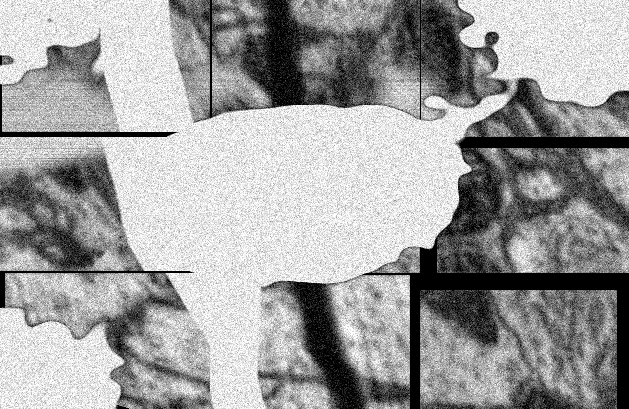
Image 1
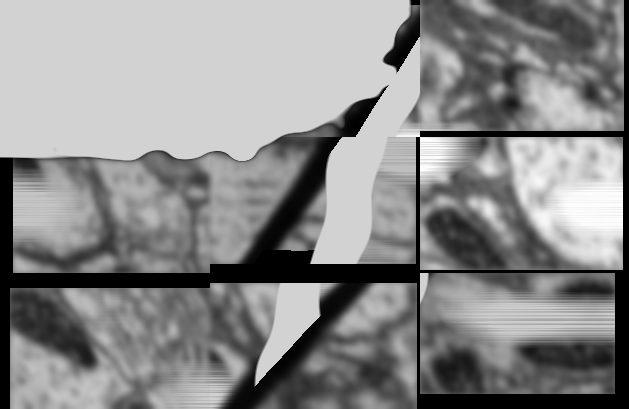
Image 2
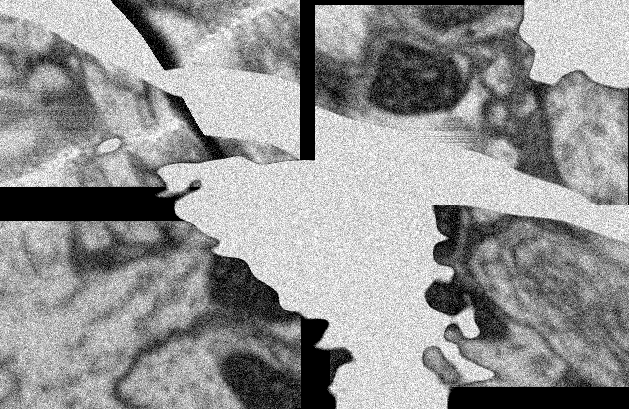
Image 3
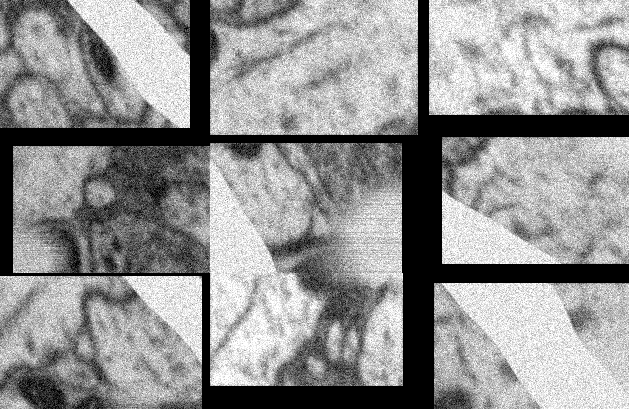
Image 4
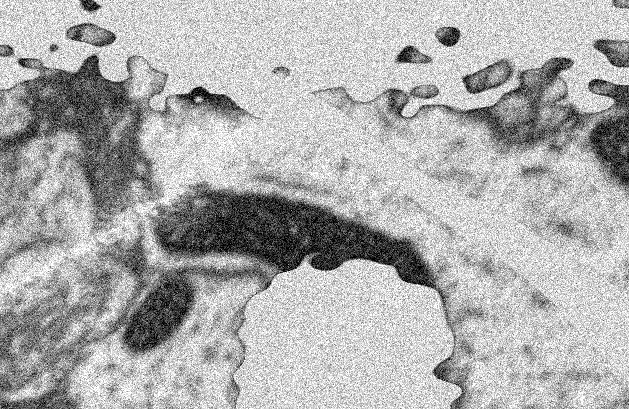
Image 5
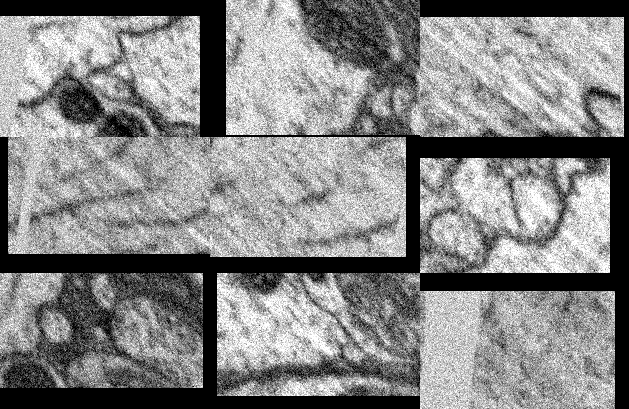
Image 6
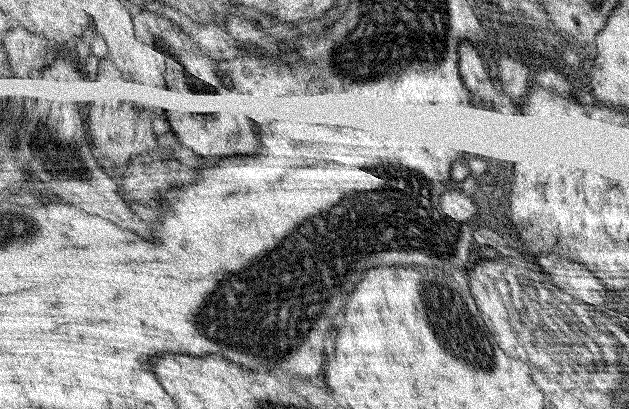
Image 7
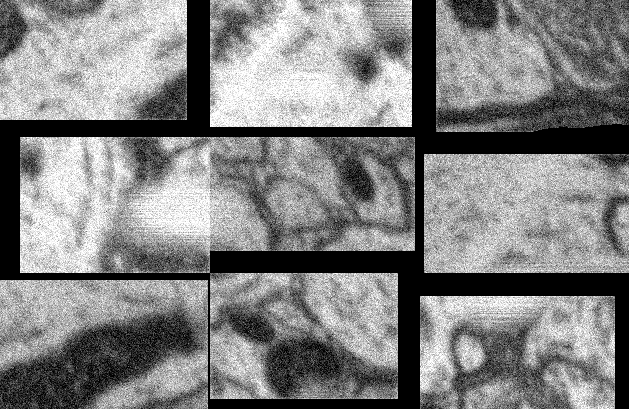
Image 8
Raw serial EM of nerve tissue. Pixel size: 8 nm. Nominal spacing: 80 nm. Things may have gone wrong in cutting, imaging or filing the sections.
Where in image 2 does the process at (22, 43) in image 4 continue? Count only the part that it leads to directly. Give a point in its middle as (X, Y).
(141, 201)

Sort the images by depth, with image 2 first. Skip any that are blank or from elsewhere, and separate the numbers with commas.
2, 1, 3, 7, 5, 8, 4, 6

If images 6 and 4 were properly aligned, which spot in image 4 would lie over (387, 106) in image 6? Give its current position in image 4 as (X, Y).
(333, 353)

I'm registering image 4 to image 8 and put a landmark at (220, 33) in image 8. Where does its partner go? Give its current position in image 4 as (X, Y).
(482, 149)

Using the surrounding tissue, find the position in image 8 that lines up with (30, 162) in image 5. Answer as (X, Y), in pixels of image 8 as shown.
(598, 309)

